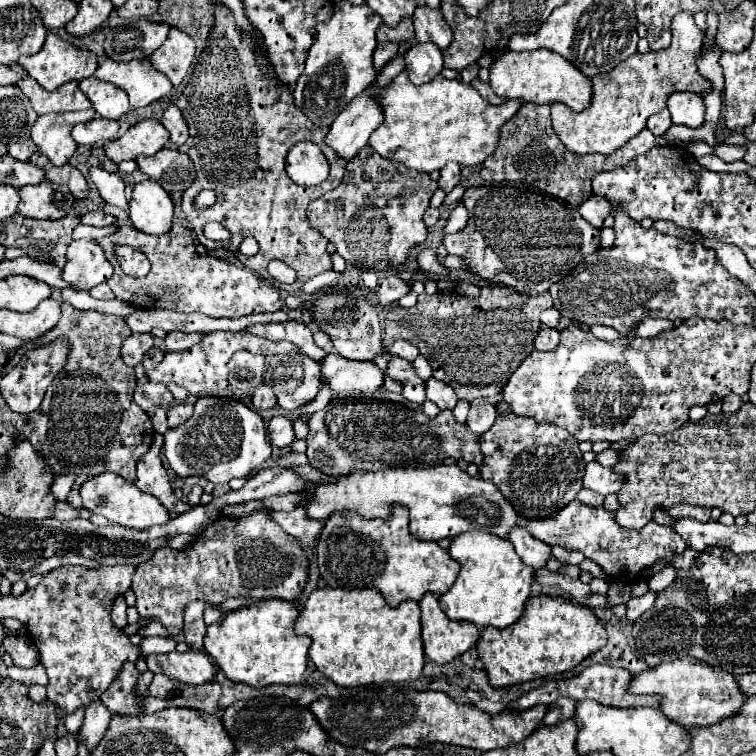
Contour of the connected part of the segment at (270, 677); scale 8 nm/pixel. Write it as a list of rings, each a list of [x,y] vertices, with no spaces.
[[[256,601],[254,605],[230,611],[224,615],[224,619],[208,625],[204,639],[206,653],[234,683],[246,683],[252,687],[266,687],[274,683],[304,683],[308,671],[310,639],[294,635],[296,619],[298,609],[288,601]]]

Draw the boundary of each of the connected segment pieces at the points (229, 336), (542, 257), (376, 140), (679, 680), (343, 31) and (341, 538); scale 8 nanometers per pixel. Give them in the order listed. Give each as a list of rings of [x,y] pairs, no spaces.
[[[214,331],[214,333],[206,333],[204,339],[200,343],[196,343],[196,347],[190,347],[190,349],[180,351],[180,353],[166,353],[164,359],[158,363],[158,367],[150,373],[150,377],[152,377],[152,381],[158,381],[158,383],[182,385],[194,397],[220,395],[220,391],[224,391],[228,387],[226,363],[240,349],[250,349],[250,351],[260,353],[260,355],[276,355],[276,353],[294,353],[294,351],[298,351],[288,341],[274,343],[274,341],[268,341],[268,339],[260,339],[256,335],[246,335],[244,331],[240,331],[240,333]]]
[[[492,185],[492,187],[470,187],[466,189],[464,197],[462,197],[462,203],[466,205],[468,209],[468,223],[462,231],[458,233],[450,233],[450,235],[444,235],[442,239],[442,245],[446,247],[446,251],[450,255],[462,255],[466,259],[466,263],[470,265],[470,269],[474,273],[478,273],[482,279],[488,279],[490,283],[500,283],[500,285],[506,285],[506,287],[514,287],[518,289],[520,293],[524,295],[540,295],[544,291],[550,289],[552,283],[558,283],[572,267],[576,267],[584,255],[590,255],[590,253],[596,253],[600,249],[600,231],[596,231],[596,227],[588,225],[588,221],[578,213],[576,207],[568,205],[568,203],[560,203],[560,199],[552,199],[544,193],[532,193],[532,191],[524,191],[524,189],[518,189],[514,185]]]
[[[406,71],[400,73],[388,87],[384,87],[384,91],[380,91],[380,103],[382,103],[382,109],[384,109],[384,123],[372,133],[370,147],[386,159],[400,161],[410,169],[426,171],[426,173],[430,173],[434,169],[442,169],[450,161],[454,161],[458,165],[466,165],[466,167],[482,165],[484,159],[488,155],[492,155],[492,151],[496,151],[496,143],[500,139],[502,125],[508,119],[512,119],[512,115],[516,115],[516,111],[522,105],[520,99],[512,99],[512,101],[504,101],[500,105],[492,105],[486,99],[482,99],[474,91],[472,85],[460,83],[458,79],[446,79],[442,75],[432,79],[432,83],[416,87],[408,79]]]
[[[680,659],[672,663],[660,663],[654,669],[646,669],[634,675],[630,687],[632,693],[648,693],[662,695],[664,701],[660,711],[664,711],[672,721],[684,727],[704,727],[712,723],[720,723],[720,719],[728,719],[728,715],[736,715],[740,703],[744,703],[746,695],[740,695],[740,685],[734,675],[728,671],[714,669],[708,663],[700,663],[696,659]]]
[[[340,1],[334,9],[334,17],[316,25],[316,41],[308,51],[306,69],[294,85],[294,103],[300,111],[320,127],[330,127],[336,115],[346,103],[362,93],[376,79],[378,71],[372,63],[374,49],[378,45],[376,29],[380,27],[380,15],[368,5],[350,5]]]
[[[404,507],[392,509],[392,519],[364,519],[354,511],[334,513],[332,519],[324,523],[322,535],[316,547],[318,569],[326,585],[330,587],[374,587],[378,589],[388,605],[398,607],[402,601],[420,601],[426,591],[442,595],[446,593],[458,577],[460,563],[456,563],[448,551],[444,551],[436,541],[420,541],[408,531],[408,513]]]

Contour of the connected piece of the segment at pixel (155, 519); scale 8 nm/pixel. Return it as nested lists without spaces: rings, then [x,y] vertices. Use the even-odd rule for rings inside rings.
[[[100,473],[98,477],[90,477],[86,483],[80,487],[80,495],[84,501],[84,507],[92,513],[102,513],[108,521],[118,523],[122,527],[130,529],[148,529],[152,525],[164,525],[170,521],[168,509],[150,493],[140,491],[134,483],[124,481],[120,475],[112,473]]]

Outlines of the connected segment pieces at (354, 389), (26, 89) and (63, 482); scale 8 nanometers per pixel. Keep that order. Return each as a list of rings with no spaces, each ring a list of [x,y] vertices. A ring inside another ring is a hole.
[[[328,355],[322,361],[320,379],[328,381],[336,393],[360,395],[378,391],[384,383],[384,373],[374,361],[348,361],[340,355]]]
[[[26,77],[18,83],[22,93],[30,99],[34,111],[38,115],[52,113],[52,111],[80,111],[80,109],[92,109],[92,103],[88,103],[88,97],[80,91],[76,81],[64,83],[56,91],[46,91],[36,83],[36,79]]]
[[[58,475],[54,481],[52,481],[52,487],[50,487],[50,493],[58,499],[58,501],[64,501],[72,483],[74,483],[74,475]]]

